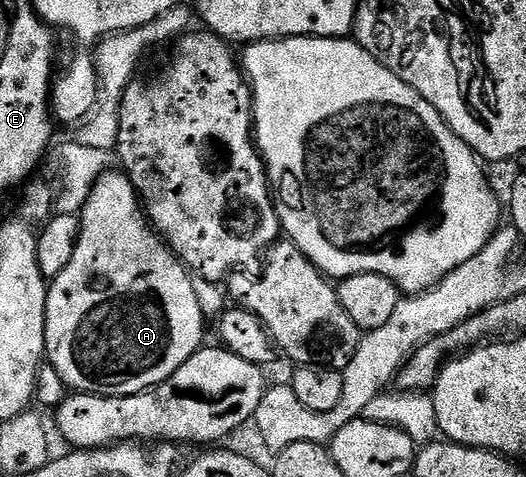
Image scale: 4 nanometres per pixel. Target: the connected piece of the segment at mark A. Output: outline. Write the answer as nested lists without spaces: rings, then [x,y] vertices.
[[[119,169],[104,171],[103,175],[91,187],[87,203],[82,209],[79,221],[79,240],[77,241],[77,249],[73,253],[73,261],[69,261],[69,265],[65,265],[65,270],[56,279],[50,280],[47,289],[47,320],[45,321],[46,362],[51,363],[53,369],[57,369],[57,373],[63,378],[63,382],[75,393],[86,393],[88,395],[132,395],[133,393],[141,393],[151,387],[155,387],[173,373],[177,373],[177,369],[181,369],[181,365],[185,365],[185,361],[189,361],[189,357],[193,357],[193,353],[204,346],[203,324],[205,324],[205,318],[201,307],[197,303],[197,296],[195,296],[193,291],[192,278],[192,272],[188,271],[175,258],[170,247],[163,242],[155,228],[151,226],[141,206],[141,200],[135,193],[135,186],[131,184],[126,174]]]

